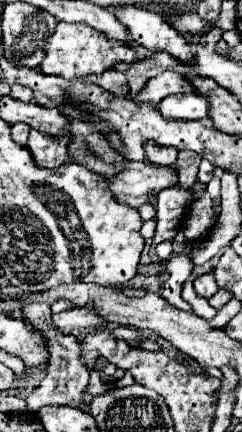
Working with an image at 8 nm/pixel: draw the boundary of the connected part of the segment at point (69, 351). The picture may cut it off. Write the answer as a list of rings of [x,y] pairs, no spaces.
[[[49,330],[49,350],[51,350],[51,356],[49,356],[49,366],[47,366],[47,376],[43,378],[43,382],[25,398],[27,402],[27,408],[31,412],[37,412],[43,404],[67,404],[67,406],[75,406],[75,408],[81,408],[81,396],[83,396],[83,390],[87,388],[87,382],[89,382],[89,372],[87,368],[83,368],[81,360],[79,360],[79,342],[73,334],[57,334],[53,330]]]

